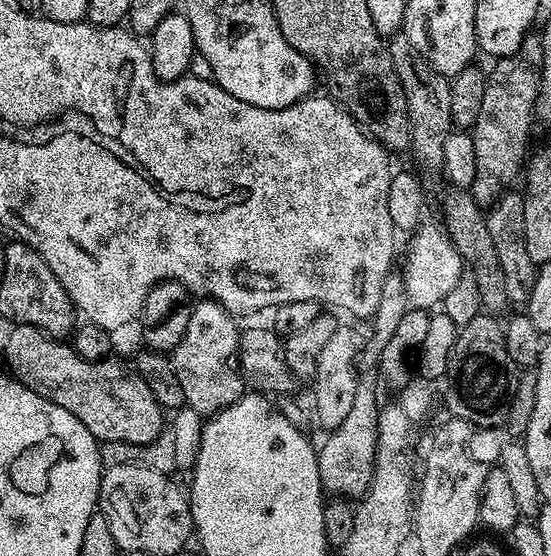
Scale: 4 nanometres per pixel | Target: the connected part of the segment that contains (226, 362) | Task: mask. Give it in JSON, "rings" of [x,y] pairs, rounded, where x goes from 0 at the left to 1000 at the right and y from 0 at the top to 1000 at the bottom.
{"rings":[[[361,538],[345,556],[334,608],[327,608],[309,640],[309,656],[319,665],[319,680],[327,680],[327,694],[334,701],[336,728],[359,739],[368,752],[421,730],[450,705],[450,692],[432,658],[436,588],[425,576],[430,574],[392,541]]]}

